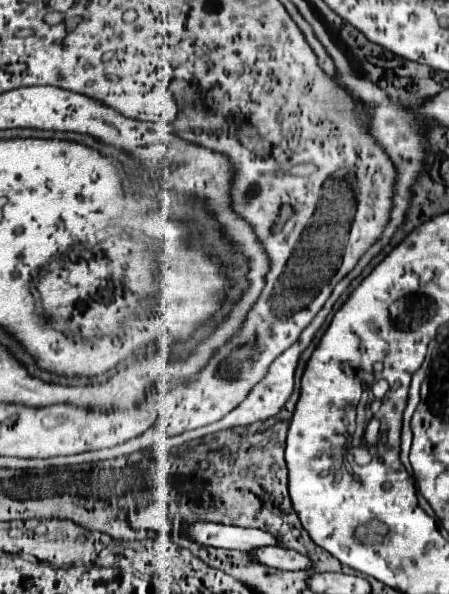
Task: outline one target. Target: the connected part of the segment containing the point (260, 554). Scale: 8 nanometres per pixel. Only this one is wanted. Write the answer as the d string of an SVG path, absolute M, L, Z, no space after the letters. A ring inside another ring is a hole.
M265 547L265 549L257 549L253 555L257 561L271 565L275 569L309 571L313 567L313 563L305 555L301 555L293 549L285 549L285 547Z

